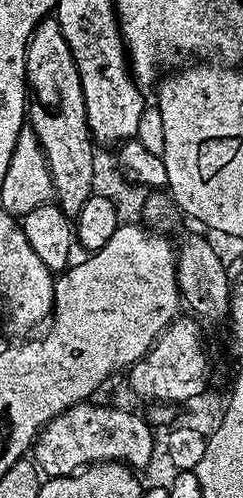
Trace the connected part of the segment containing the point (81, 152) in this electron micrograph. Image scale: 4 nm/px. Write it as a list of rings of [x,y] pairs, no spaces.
[[[56,16],[44,17],[35,27],[29,40],[25,56],[25,87],[27,90],[27,125],[37,136],[43,155],[47,159],[47,167],[53,184],[55,204],[64,213],[75,215],[87,203],[93,194],[93,132],[87,123],[87,107],[83,99],[83,83],[79,79],[79,67],[75,67],[75,59],[71,55],[71,47],[67,39],[63,39],[63,27],[59,27]]]

